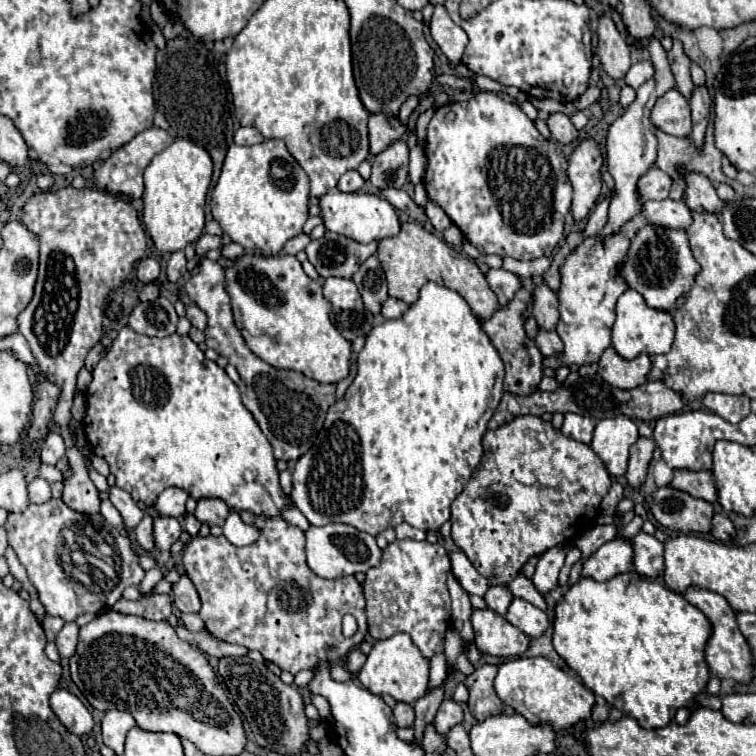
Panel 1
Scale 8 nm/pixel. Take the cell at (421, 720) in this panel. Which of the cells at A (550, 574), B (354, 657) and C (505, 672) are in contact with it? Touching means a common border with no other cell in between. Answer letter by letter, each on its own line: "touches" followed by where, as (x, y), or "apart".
A: apart
B: apart
C: apart

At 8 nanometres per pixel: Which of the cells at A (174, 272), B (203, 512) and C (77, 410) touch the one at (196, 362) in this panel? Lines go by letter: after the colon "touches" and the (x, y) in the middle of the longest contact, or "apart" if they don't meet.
A: apart
B: touches (218, 498)
C: touches (85, 407)

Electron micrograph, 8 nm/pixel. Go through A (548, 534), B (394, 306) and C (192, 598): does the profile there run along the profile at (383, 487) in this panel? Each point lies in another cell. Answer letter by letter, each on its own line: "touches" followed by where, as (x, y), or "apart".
A: touches (470, 475)
B: touches (398, 317)
C: apart

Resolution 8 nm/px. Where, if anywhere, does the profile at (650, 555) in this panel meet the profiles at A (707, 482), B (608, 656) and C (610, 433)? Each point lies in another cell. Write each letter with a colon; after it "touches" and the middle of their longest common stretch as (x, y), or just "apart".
A: apart
B: touches (645, 576)
C: apart

